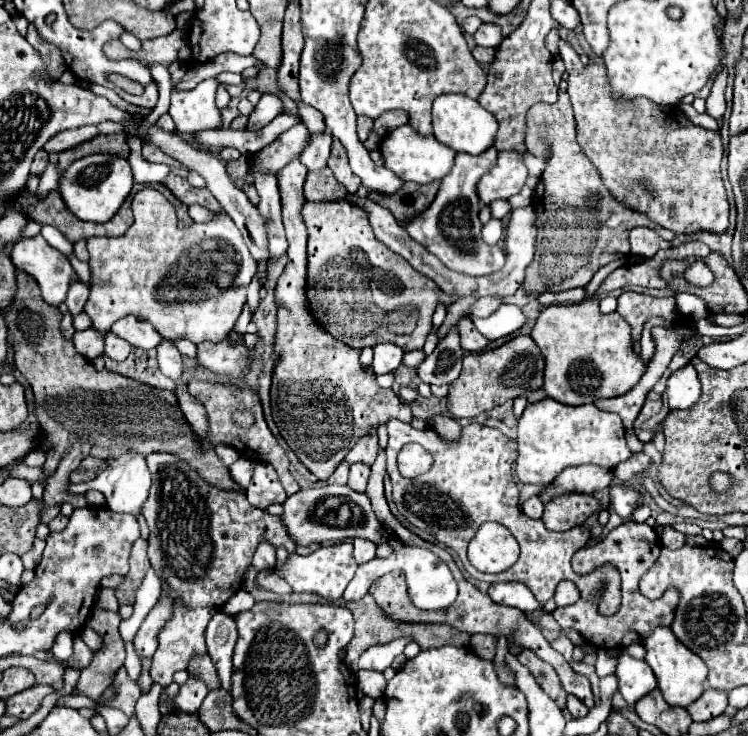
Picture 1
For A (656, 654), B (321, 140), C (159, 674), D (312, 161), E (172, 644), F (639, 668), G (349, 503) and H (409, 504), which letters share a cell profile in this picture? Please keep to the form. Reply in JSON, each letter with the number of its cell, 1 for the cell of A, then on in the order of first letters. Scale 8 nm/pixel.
{"A":1,"B":2,"C":3,"D":2,"E":3,"F":4,"G":5,"H":6}

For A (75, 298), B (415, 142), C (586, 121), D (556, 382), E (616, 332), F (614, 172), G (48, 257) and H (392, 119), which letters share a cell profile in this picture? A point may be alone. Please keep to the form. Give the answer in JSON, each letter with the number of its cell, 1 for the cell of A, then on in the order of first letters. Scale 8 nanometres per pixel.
{"A":1,"B":2,"C":3,"D":4,"E":4,"F":3,"G":5,"H":6}

